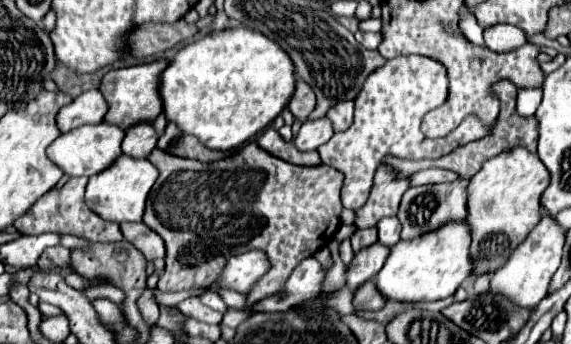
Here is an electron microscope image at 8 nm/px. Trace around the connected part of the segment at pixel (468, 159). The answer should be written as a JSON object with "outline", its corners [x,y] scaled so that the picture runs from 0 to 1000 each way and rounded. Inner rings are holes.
{"outline":[[[890,230],[872,235],[872,253],[865,253],[865,276],[872,276],[872,288],[879,299],[879,323],[876,323],[869,358],[865,358],[858,392],[851,392],[844,404],[834,404],[823,422],[802,427],[788,451],[778,451],[774,462],[764,462],[764,485],[799,497],[806,515],[823,520],[830,503],[837,503],[837,491],[844,485],[848,468],[876,451],[879,439],[890,439],[890,433],[900,433],[900,427],[921,427],[928,445],[939,445],[939,410],[942,410],[939,346],[935,340],[911,340],[904,328],[904,253],[900,253],[900,241],[893,241]]]}

